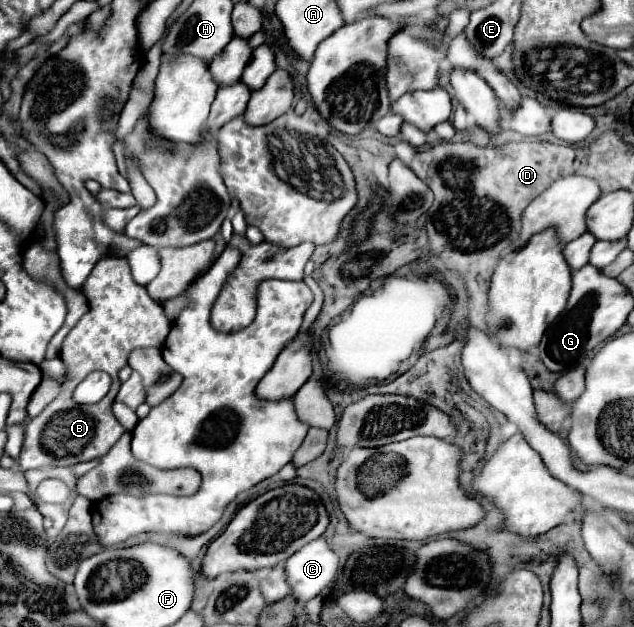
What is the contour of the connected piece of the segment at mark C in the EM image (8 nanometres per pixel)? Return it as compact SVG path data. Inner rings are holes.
M325 538L305 544L285 562L291 596L299 600L299 608L331 586L339 574L339 556Z

